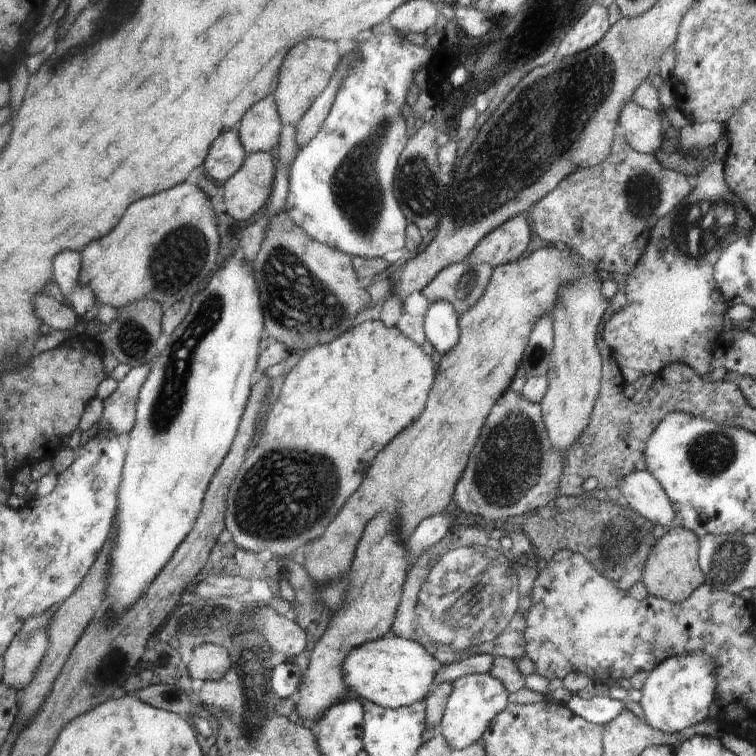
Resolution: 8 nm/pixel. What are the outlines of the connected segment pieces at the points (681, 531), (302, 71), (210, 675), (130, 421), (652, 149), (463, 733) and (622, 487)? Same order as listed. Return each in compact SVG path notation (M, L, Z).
M677 527L657 540L643 570L643 580L650 595L668 599L671 603L686 601L704 584L704 573L698 568L698 538L691 530Z
M308 38L308 42L300 42L292 54L288 54L288 62L284 62L284 70L280 70L280 90L274 94L275 103L285 125L298 124L308 113L312 104L324 93L342 62L334 42Z
M204 643L194 647L192 660L187 664L192 679L217 681L224 677L232 666L228 646Z
M151 363L132 367L110 396L103 400L103 413L99 420L99 432L111 431L126 434L134 426L140 389L151 369Z
M632 100L623 106L618 130L633 148L647 155L655 155L664 142L659 112L649 111Z
M472 673L451 683L452 692L447 698L439 733L458 750L468 749L482 741L482 736L494 716L508 706L506 687L490 673Z
M647 468L628 473L620 481L618 490L620 492L616 494L624 496L630 509L634 509L650 522L660 526L674 524L675 509L671 499L668 498L667 491L660 486L655 475L650 474Z

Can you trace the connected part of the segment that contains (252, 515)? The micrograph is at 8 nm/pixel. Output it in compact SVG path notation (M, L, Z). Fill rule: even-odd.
M380 319L362 322L354 330L348 330L340 338L336 338L336 342L318 344L318 346L310 348L304 356L300 357L298 364L288 372L275 404L266 414L268 422L264 424L264 430L260 434L260 442L256 442L256 450L252 450L252 458L248 458L248 466L240 468L240 478L236 478L236 486L232 486L232 490L229 490L227 494L226 528L232 534L234 544L240 549L246 550L248 555L254 555L258 551L267 551L268 555L283 559L292 557L294 550L298 550L300 546L318 538L326 530L326 526L336 518L334 514L340 512L340 508L344 506L348 496L354 494L354 490L360 486L374 456L378 456L380 450L400 430L404 430L408 424L412 424L422 414L435 384L435 378L436 366L426 356L423 347L412 342L412 339L408 338L398 327L385 326Z

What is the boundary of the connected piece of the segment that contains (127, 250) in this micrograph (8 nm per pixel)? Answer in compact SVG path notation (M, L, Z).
M184 184L174 186L164 194L144 198L144 202L130 204L120 224L108 234L108 238L100 238L100 242L92 242L92 246L84 250L80 284L94 293L97 307L108 304L119 309L146 299L159 302L163 308L168 308L200 290L202 282L210 276L210 272L214 272L216 258L218 232L211 215L211 200L206 198L200 187Z

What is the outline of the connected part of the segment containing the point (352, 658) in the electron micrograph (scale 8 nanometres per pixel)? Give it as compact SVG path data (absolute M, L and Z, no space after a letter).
M379 638L352 650L343 664L343 677L351 696L387 709L414 705L426 698L436 683L436 658L420 643L402 638Z

